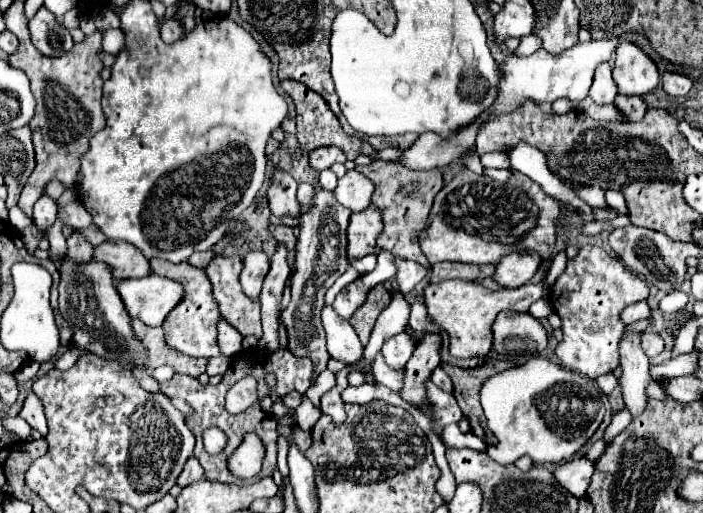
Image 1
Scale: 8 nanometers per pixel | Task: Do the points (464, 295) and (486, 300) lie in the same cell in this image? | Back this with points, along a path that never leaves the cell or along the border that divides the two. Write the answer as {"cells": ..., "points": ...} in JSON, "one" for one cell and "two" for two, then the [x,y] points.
{"cells":"one","points":[[475,295]]}

